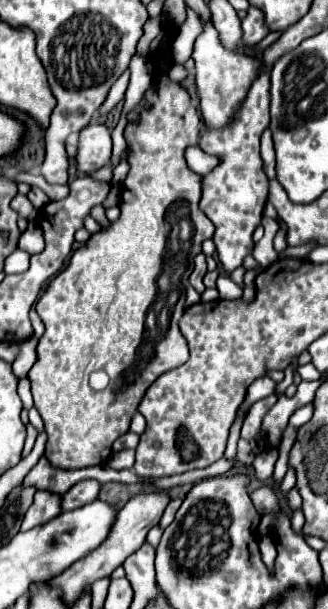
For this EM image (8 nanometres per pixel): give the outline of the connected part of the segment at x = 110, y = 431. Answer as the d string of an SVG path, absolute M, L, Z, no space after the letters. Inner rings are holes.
M166 72L160 74L158 78L158 102L142 116L140 124L128 124L126 132L124 132L128 144L130 144L130 156L128 156L128 164L130 169L128 172L128 178L123 184L121 192L120 218L116 222L110 224L108 230L102 230L98 234L92 234L90 242L86 248L80 248L72 254L68 266L56 274L44 294L40 296L38 304L36 304L36 312L38 316L42 318L46 330L44 330L44 336L40 338L40 344L38 344L38 362L32 366L28 378L32 382L32 394L34 394L34 406L38 408L42 420L44 420L44 430L48 434L48 444L46 444L46 458L58 466L58 468L86 468L86 466L98 466L98 464L106 464L106 460L110 458L112 454L112 444L118 436L122 436L124 432L128 432L130 428L130 418L132 414L136 412L146 388L158 378L162 376L164 372L172 370L172 368L178 368L180 364L184 364L188 360L188 346L186 346L186 340L180 336L180 330L178 330L178 320L182 318L184 314L184 302L186 302L186 282L188 282L188 276L194 268L194 256L202 252L200 244L202 240L206 238L212 238L214 234L214 226L212 222L204 216L204 212L198 208L198 202L200 202L200 192L202 192L202 186L200 186L200 176L196 172L192 172L186 162L184 162L184 150L188 146L196 146L198 144L198 138L200 138L200 116L194 108L194 104L190 102L190 96L188 92L178 86L176 82L172 82ZM94 370L104 370L108 376L110 376L110 384L104 388L104 390L92 390L88 386L88 376L94 372Z

